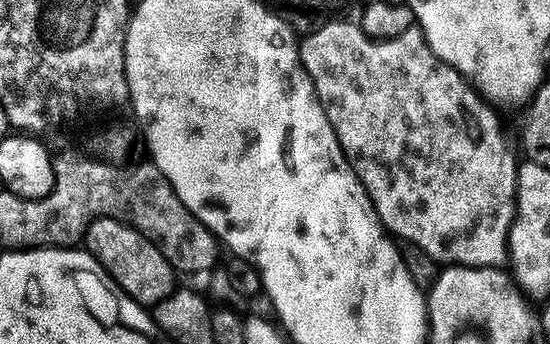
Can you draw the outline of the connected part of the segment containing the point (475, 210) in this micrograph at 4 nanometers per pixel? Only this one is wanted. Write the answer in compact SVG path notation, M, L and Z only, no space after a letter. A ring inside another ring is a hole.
M332 18L321 28L316 28L308 37L299 41L300 61L306 70L306 74L310 74L310 78L314 82L314 90L318 94L318 98L328 98L332 104L332 110L348 110L356 114L356 124L366 118L366 124L374 124L374 130L378 132L378 140L380 144L376 146L376 156L368 158L370 148L366 148L362 154L366 158L366 174L362 174L362 186L366 190L366 194L370 198L370 202L374 202L374 210L378 210L378 218L383 222L385 228L393 237L399 238L401 241L409 240L416 248L421 248L426 255L432 260L441 260L444 266L467 266L470 268L500 268L508 259L508 231L512 225L512 219L516 216L516 169L518 167L518 159L514 153L508 149L508 140L504 137L504 132L500 129L500 120L496 117L497 109L493 107L489 101L485 100L458 70L454 70L451 65L442 62L442 58L438 54L434 54L434 50L430 50L430 46L426 42L423 32L419 27L412 27L406 30L406 34L398 34L396 40L371 40L361 30L359 23L352 22L347 24L344 18ZM322 70L338 70L342 76L332 76L332 74L324 74Z

